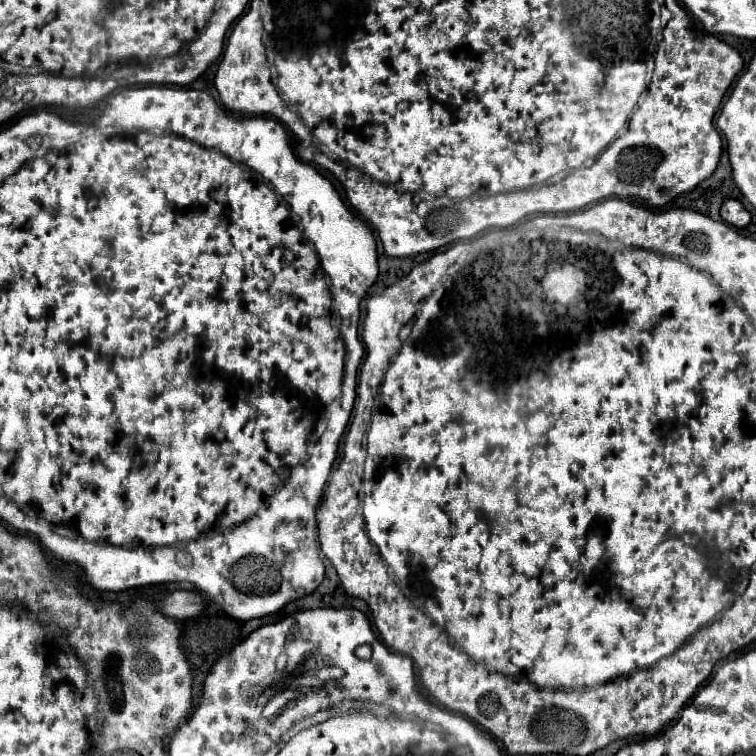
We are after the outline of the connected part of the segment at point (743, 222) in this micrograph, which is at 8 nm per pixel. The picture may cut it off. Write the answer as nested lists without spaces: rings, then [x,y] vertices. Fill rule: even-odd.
[[[726,199],[722,203],[722,209],[720,209],[720,215],[726,223],[742,229],[750,223],[750,213],[744,209],[744,205],[738,201],[738,199]]]

